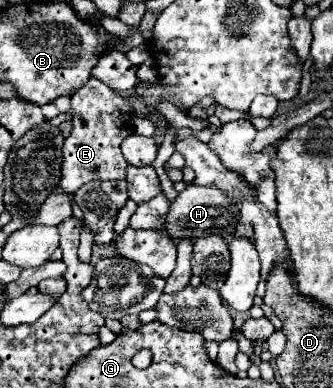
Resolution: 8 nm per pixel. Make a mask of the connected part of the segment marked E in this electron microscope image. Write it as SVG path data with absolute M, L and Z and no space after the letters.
M91 77L79 91L71 97L73 109L73 131L65 139L63 147L63 167L61 167L61 191L75 193L81 185L95 181L95 179L123 179L127 161L121 155L121 141L133 133L129 123L131 105L125 103L123 95L101 83L99 79Z

